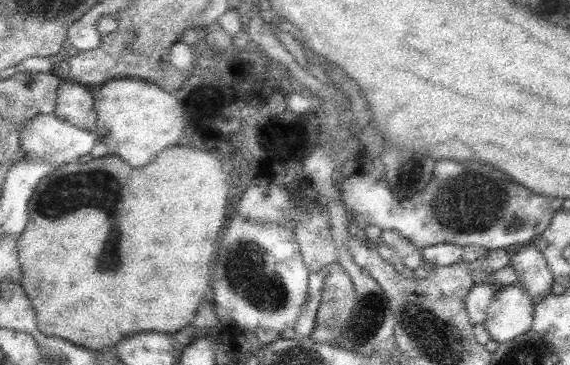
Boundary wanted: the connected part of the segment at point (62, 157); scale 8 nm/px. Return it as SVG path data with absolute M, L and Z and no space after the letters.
M53 111L47 114L38 114L25 122L20 134L20 143L21 149L25 151L25 155L45 157L45 160L51 161L53 166L61 168L61 166L57 166L57 164L63 164L63 162L69 162L69 160L77 160L79 156L89 154L93 146L98 144L98 140L94 131L81 129L77 127L77 125L61 119L61 117L57 116L55 111Z

